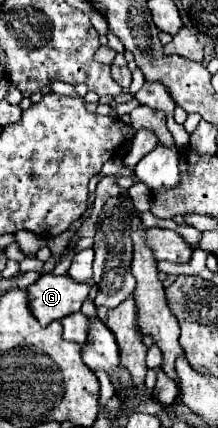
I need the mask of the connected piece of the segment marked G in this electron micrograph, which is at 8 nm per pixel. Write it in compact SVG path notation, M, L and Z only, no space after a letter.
M41 274L39 280L27 288L29 310L41 326L49 326L53 320L79 312L87 294L87 284L55 274Z

